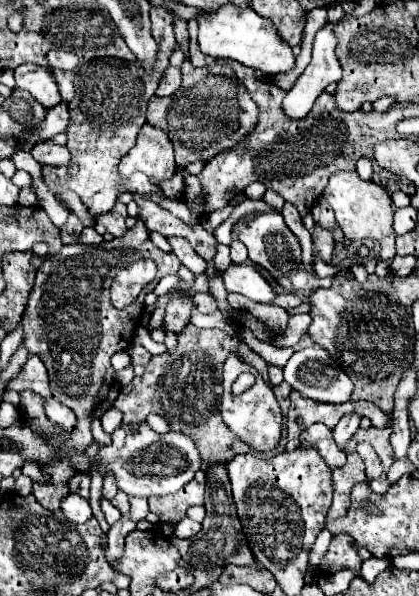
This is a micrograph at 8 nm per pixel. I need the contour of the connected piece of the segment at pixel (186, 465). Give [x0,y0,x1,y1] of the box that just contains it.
[71,425,201,497]

